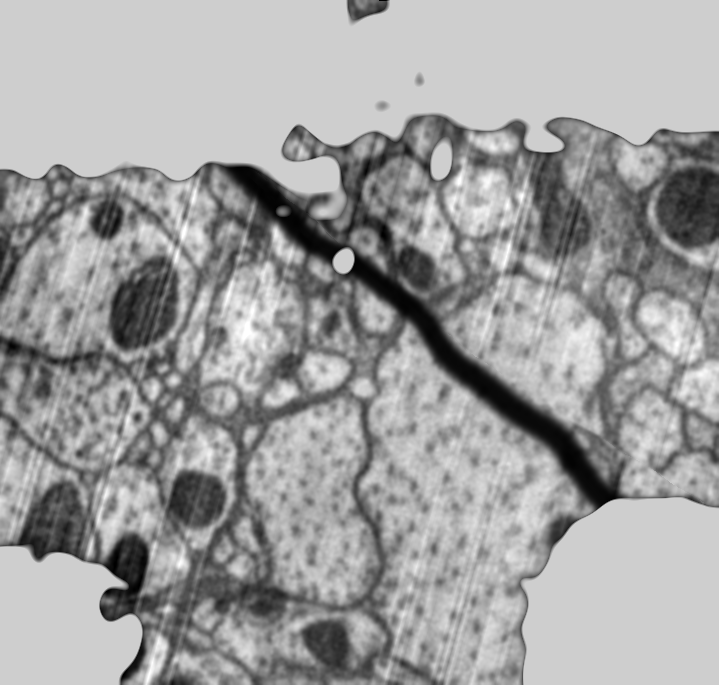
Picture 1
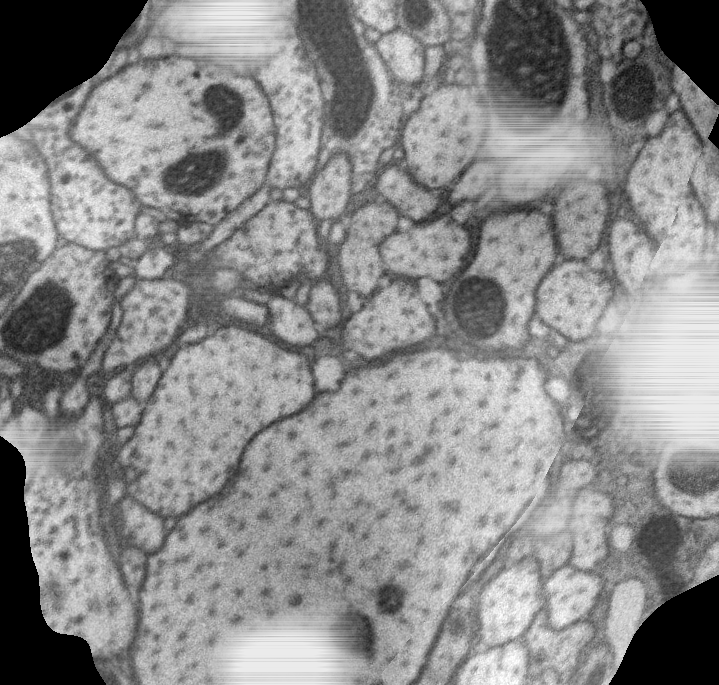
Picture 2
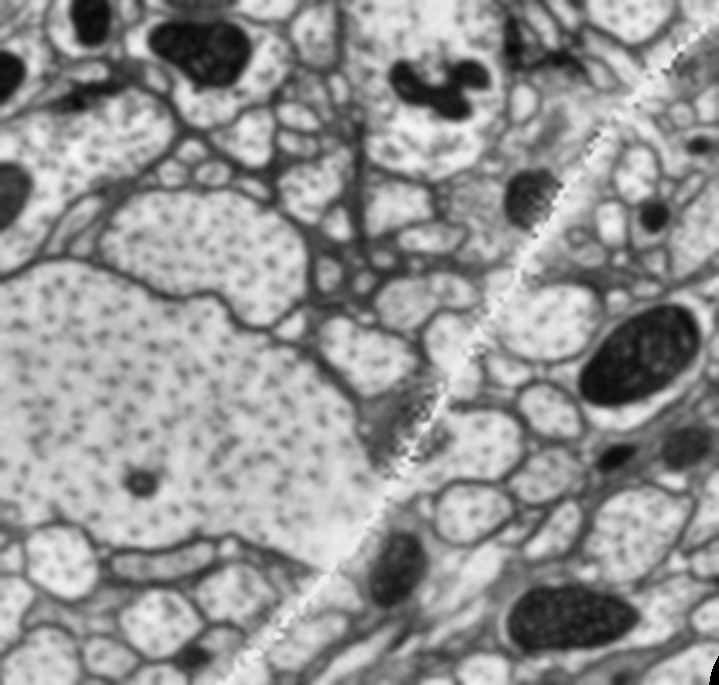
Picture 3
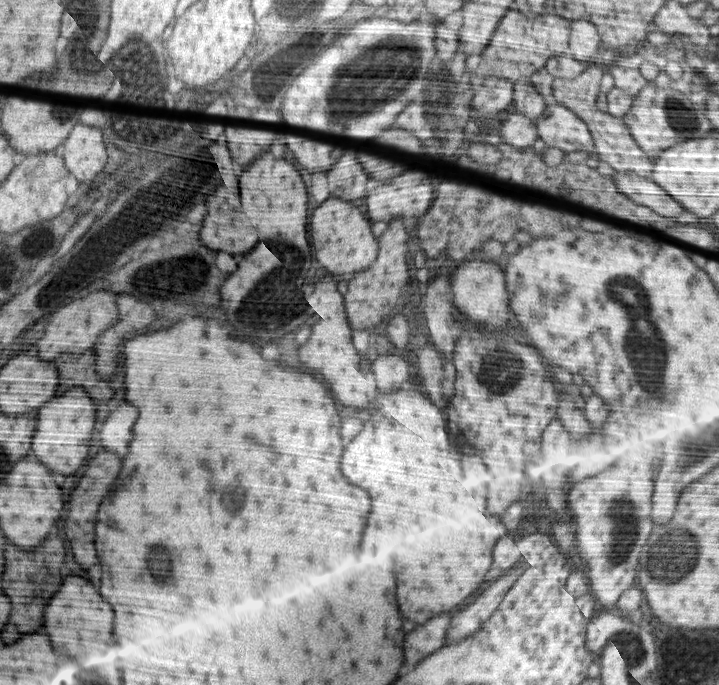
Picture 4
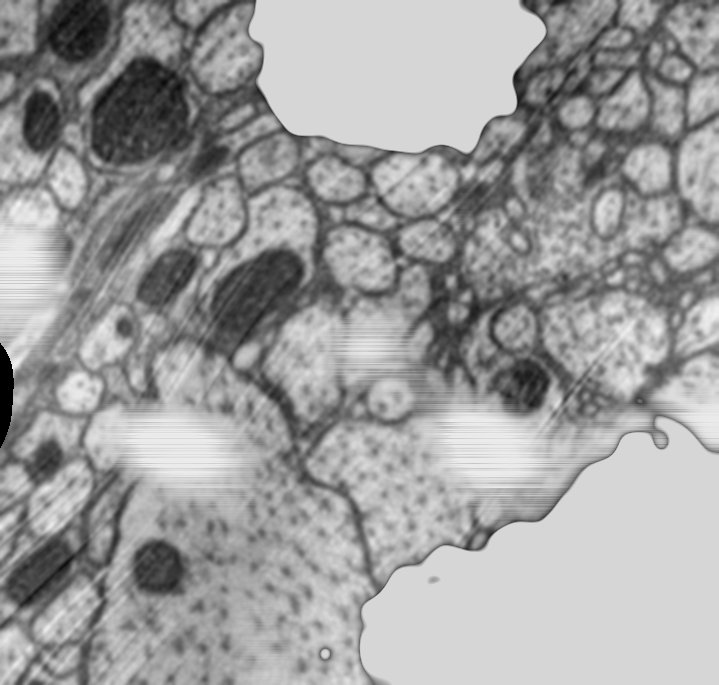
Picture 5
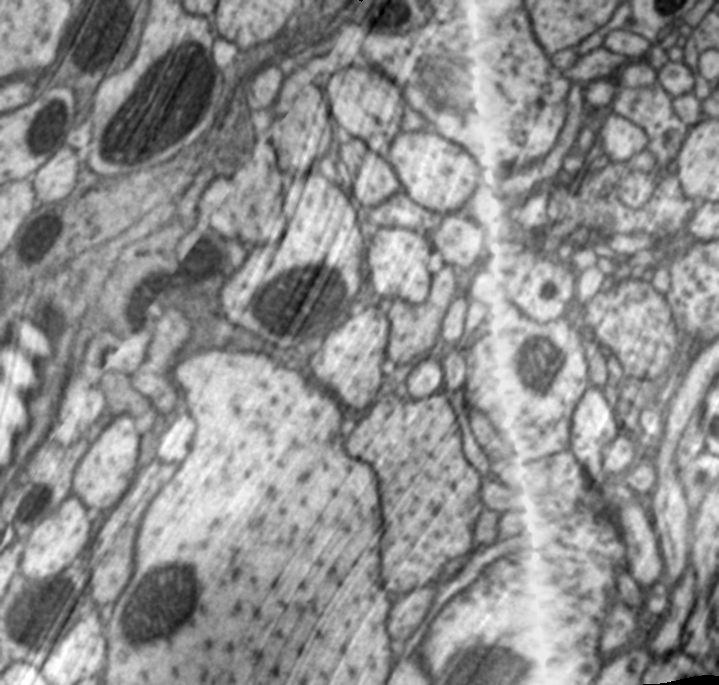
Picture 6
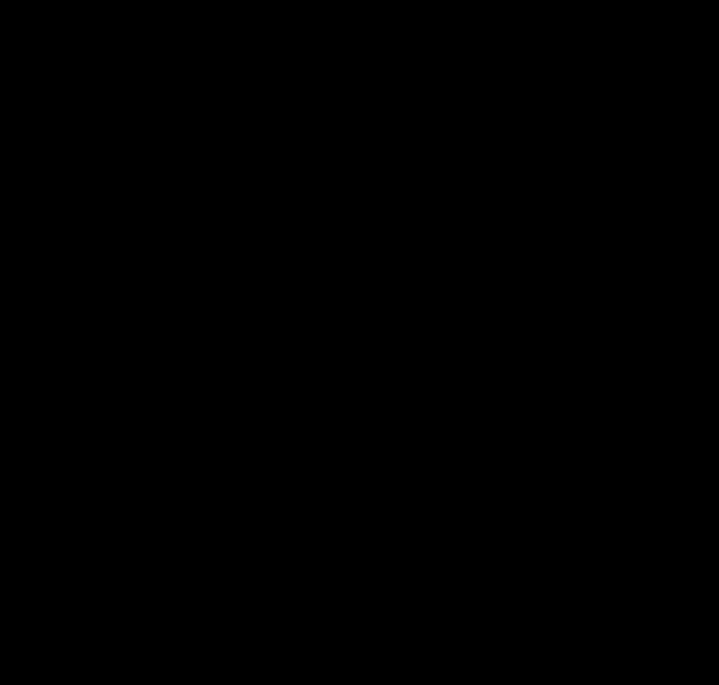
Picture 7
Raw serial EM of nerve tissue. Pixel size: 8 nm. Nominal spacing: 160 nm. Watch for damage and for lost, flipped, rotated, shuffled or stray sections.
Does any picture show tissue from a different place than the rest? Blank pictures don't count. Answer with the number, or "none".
none

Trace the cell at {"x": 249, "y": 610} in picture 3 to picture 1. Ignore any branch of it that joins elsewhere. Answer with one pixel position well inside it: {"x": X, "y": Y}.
{"x": 648, "y": 432}

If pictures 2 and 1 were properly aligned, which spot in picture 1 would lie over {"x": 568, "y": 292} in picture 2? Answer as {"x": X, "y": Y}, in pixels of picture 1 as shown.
{"x": 477, "y": 208}

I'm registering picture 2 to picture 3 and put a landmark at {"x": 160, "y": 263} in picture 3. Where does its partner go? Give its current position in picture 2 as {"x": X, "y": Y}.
{"x": 202, "y": 459}

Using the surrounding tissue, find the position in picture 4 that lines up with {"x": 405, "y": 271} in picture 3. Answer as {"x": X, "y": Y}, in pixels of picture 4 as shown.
{"x": 405, "y": 287}

